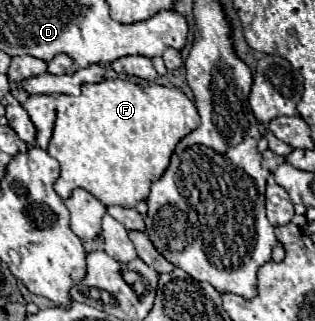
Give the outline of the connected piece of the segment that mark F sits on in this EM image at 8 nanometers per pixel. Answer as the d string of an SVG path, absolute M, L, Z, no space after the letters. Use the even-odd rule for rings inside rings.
M102 79L100 83L84 83L82 93L78 97L65 94L30 95L24 103L24 109L28 111L32 123L38 129L36 143L40 148L48 148L48 153L58 159L60 171L74 171L74 177L62 177L60 181L56 181L54 191L62 199L66 199L76 187L82 187L90 191L96 199L100 199L104 205L122 207L134 207L138 201L148 197L150 185L162 177L178 141L192 133L200 123L200 115L196 111L194 101L190 101L180 89L166 89L154 83L142 87L128 79Z

